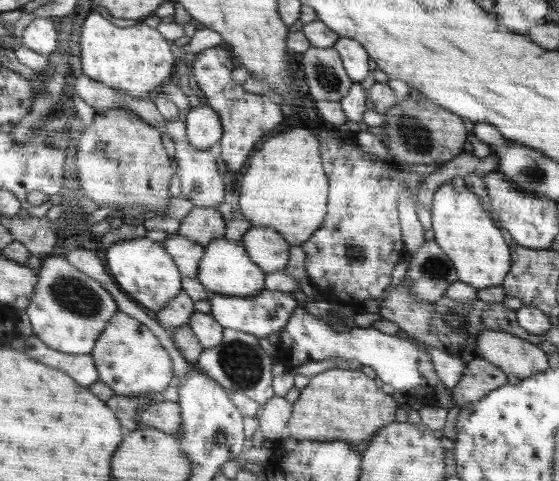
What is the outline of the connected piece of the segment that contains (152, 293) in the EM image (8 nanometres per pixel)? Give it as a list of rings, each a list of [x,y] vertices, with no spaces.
[[[149,237],[125,241],[111,247],[107,253],[110,271],[121,287],[153,314],[165,310],[183,292],[183,274],[165,242],[157,243]]]

